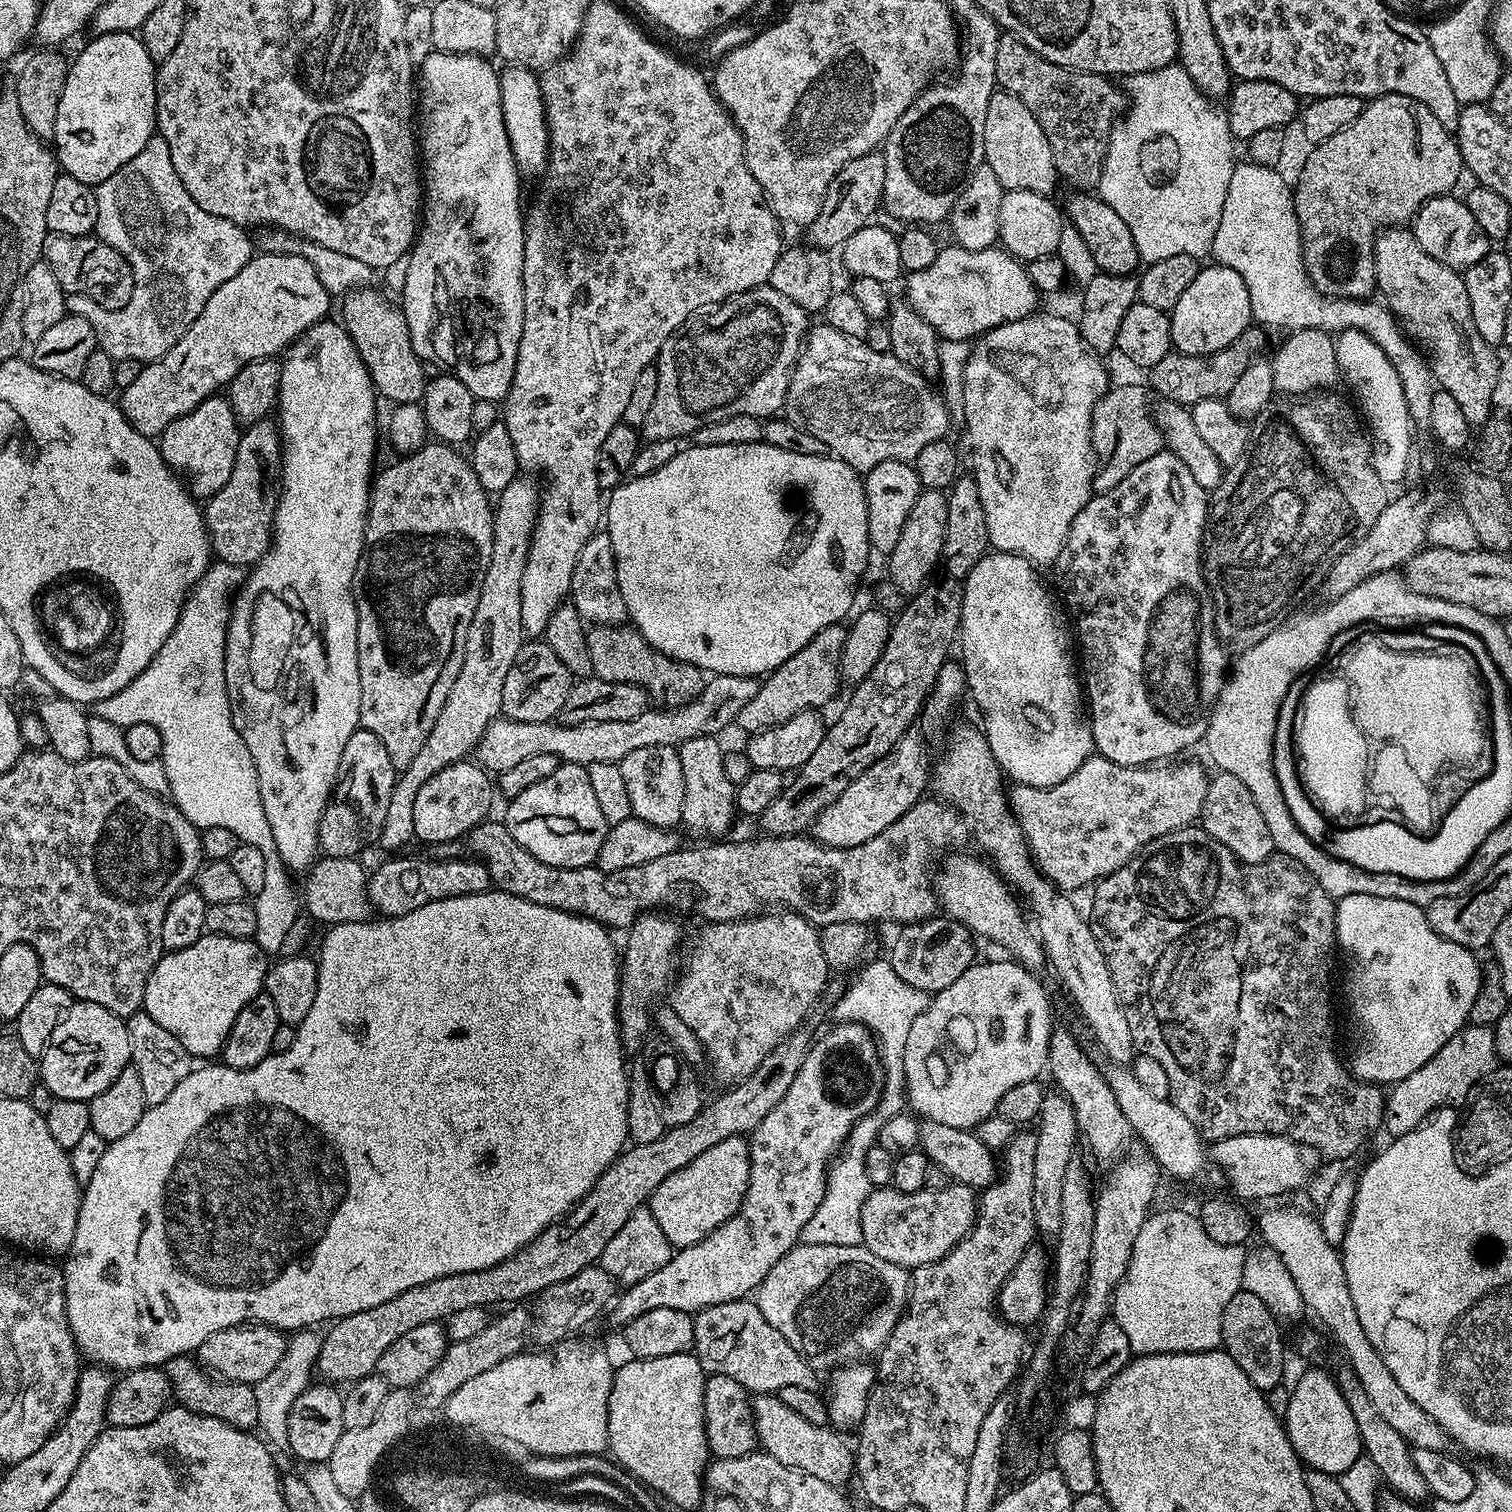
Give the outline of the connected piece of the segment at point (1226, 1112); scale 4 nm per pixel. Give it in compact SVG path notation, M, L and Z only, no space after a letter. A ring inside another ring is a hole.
M1189 826L1174 830L1162 838L1154 838L1154 842L1146 845L1144 850L1138 853L1133 860L1126 862L1126 866L1122 866L1114 874L1110 874L1099 881L1095 885L1094 891L1096 893L1092 896L1092 916L1090 912L1092 932L1096 936L1096 941L1100 944L1100 949L1104 952L1116 992L1120 995L1120 1003L1124 1005L1126 1022L1130 1022L1130 1034L1132 1035L1135 1051L1141 1056L1154 1058L1154 1062L1159 1062L1162 1065L1162 1070L1166 1070L1166 1079L1170 1082L1170 1099L1172 1104L1178 1106L1178 1110L1182 1110L1182 1114L1186 1114L1186 1118L1190 1118L1190 1122L1194 1122L1194 1126L1200 1131L1200 1135L1205 1141L1215 1142L1217 1140L1225 1140L1231 1136L1241 1136L1242 1134L1288 1136L1296 1141L1296 1143L1303 1144L1309 1149L1317 1148L1328 1160L1344 1160L1347 1156L1354 1155L1367 1142L1368 1135L1376 1127L1381 1127L1384 1124L1385 1093L1375 1084L1368 1084L1364 1080L1357 1080L1346 1067L1345 1061L1343 1064L1340 1061L1339 1054L1336 1053L1336 1028L1332 1025L1332 963L1335 962L1336 956L1338 957L1336 901L1326 894L1326 890L1322 890L1322 886L1318 886L1314 874L1310 874L1310 870L1306 870L1306 866L1302 866L1302 862L1294 862L1294 858L1274 854L1268 860L1263 860L1257 864L1243 864L1229 848L1222 846L1222 842L1210 838L1210 834L1206 834L1203 828Z

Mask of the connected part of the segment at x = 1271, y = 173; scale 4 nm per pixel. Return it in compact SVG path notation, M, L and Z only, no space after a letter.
M1251 162L1237 163L1234 174L1230 174L1230 190L1226 190L1226 206L1222 206L1222 222L1218 222L1218 234L1214 234L1210 256L1215 263L1235 270L1241 276L1242 282L1246 282L1252 318L1257 325L1268 330L1285 328L1283 331L1288 334L1307 328L1317 328L1329 334L1362 330L1372 341L1377 342L1398 373L1413 429L1419 435L1422 433L1426 436L1431 433L1431 403L1436 383L1425 355L1417 352L1414 348L1416 346L1409 340L1386 304L1378 300L1343 300L1337 296L1324 296L1312 285L1312 279L1304 269L1304 244L1300 241L1300 223L1296 217L1294 192L1289 181L1288 184L1284 181L1280 170Z

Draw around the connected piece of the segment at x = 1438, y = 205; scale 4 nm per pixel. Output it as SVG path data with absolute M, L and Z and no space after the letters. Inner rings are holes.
M1441 194L1424 201L1411 221L1410 231L1416 236L1418 246L1422 246L1430 258L1438 258L1438 262L1457 270L1482 262L1490 251L1488 236L1482 234L1482 226L1474 222L1474 214L1470 214L1467 203L1463 199L1455 200L1452 194Z

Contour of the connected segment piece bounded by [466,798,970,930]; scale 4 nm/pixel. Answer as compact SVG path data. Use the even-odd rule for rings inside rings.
M922 798L914 806L910 806L910 810L906 814L902 814L902 818L898 818L898 822L894 822L890 826L886 826L886 830L882 830L882 834L878 834L874 838L870 838L870 842L862 842L862 846L850 846L849 848L831 848L825 844L821 844L815 838L809 838L804 834L795 836L774 836L765 835L765 840L740 840L737 844L720 844L724 842L700 842L697 848L687 848L681 846L675 852L666 854L663 858L654 858L654 862L642 862L642 866L626 866L626 870L602 870L595 866L587 868L559 868L558 866L550 866L546 862L542 862L538 858L534 858L534 854L530 854L530 850L526 850L522 846L518 846L518 842L514 842L514 834L510 834L507 823L500 824L495 818L489 818L483 824L479 824L477 828L473 828L466 837L466 843L473 857L481 860L486 866L486 870L492 876L492 884L499 891L506 894L514 894L518 898L526 898L526 902L534 902L538 906L550 906L557 908L563 912L568 912L571 916L589 916L591 920L597 920L609 930L627 930L642 915L643 912L653 910L675 910L680 912L694 912L698 916L705 916L703 919L708 922L719 922L722 920L742 920L746 916L755 916L763 913L765 910L771 909L773 906L779 906L781 909L797 912L802 918L806 918L811 924L823 926L830 922L858 922L869 926L875 925L875 920L893 920L896 926L905 924L915 924L918 920L930 920L938 912L938 901L936 898L936 890L934 887L934 865L940 857L943 857L949 850L956 850L964 839L969 839L970 829L963 819L958 815L955 808L945 806L939 799Z

